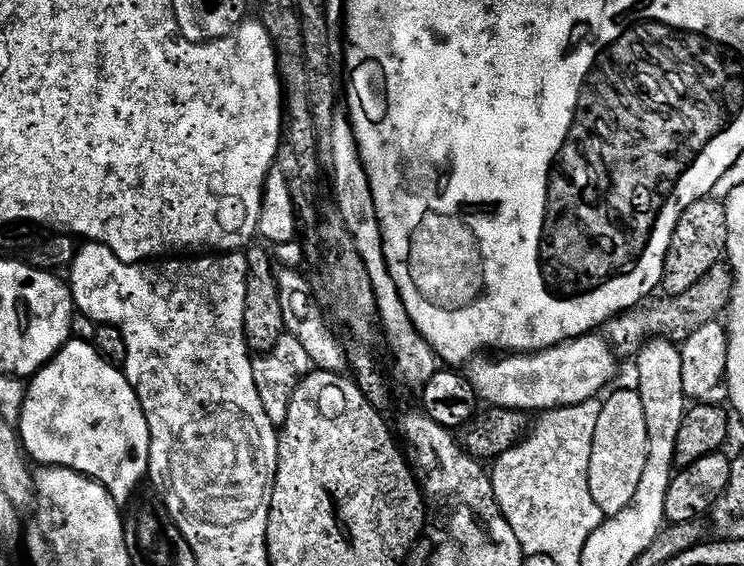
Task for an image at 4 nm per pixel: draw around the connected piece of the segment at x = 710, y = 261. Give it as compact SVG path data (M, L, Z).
M716 198L695 200L681 212L680 220L667 241L668 253L664 256L664 272L662 268L663 291L669 296L681 296L686 290L693 288L702 277L717 267L719 260L721 263L725 242L726 214L723 203L719 199L716 201Z

